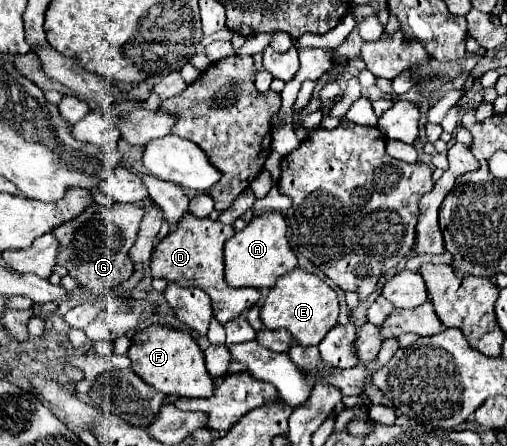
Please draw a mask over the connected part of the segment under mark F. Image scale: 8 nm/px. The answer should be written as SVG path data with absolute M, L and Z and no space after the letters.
M151 324L135 332L127 358L131 360L131 368L137 372L137 376L141 376L147 384L163 394L185 398L209 398L213 394L215 386L205 370L203 352L189 332L171 328L167 324Z

